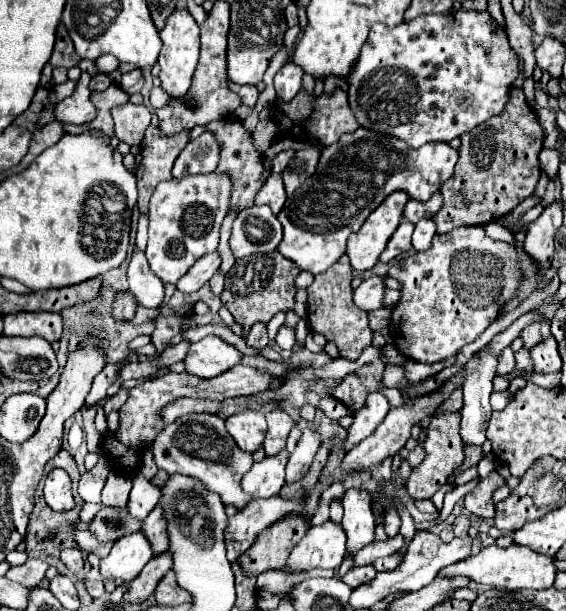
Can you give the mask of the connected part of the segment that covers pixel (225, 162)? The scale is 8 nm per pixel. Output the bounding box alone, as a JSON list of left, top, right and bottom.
[205,117,265,209]

